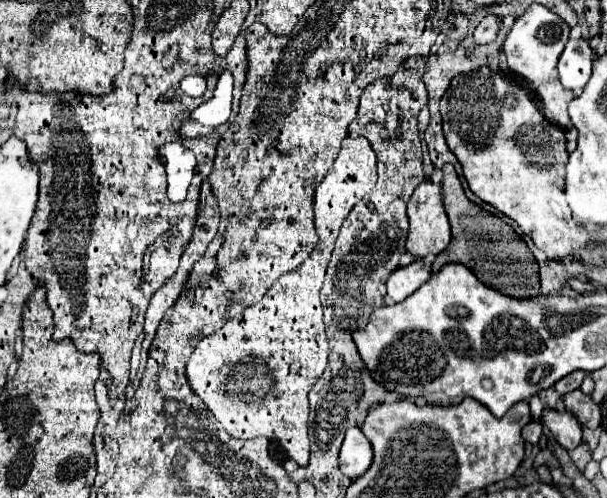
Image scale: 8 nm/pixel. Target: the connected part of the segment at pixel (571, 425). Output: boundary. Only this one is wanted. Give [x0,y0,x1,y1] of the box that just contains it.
[543,409,581,451]

